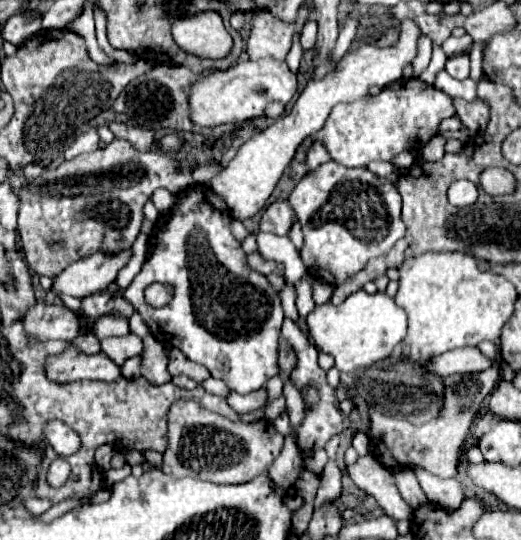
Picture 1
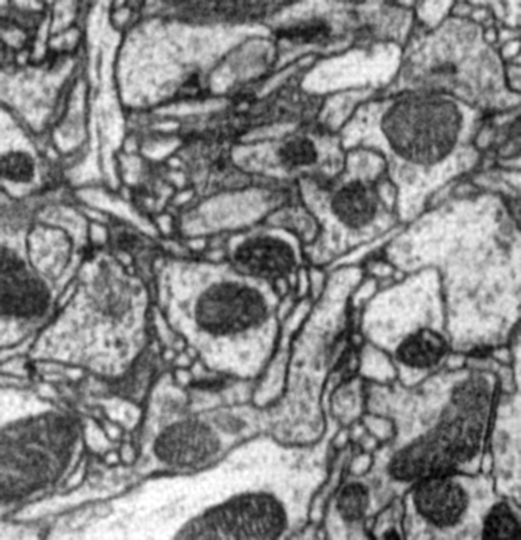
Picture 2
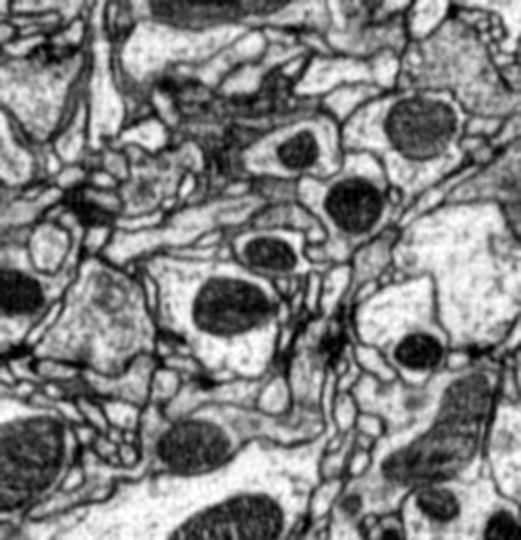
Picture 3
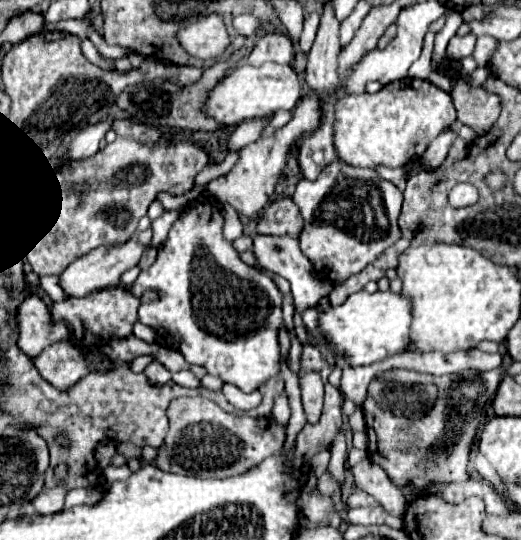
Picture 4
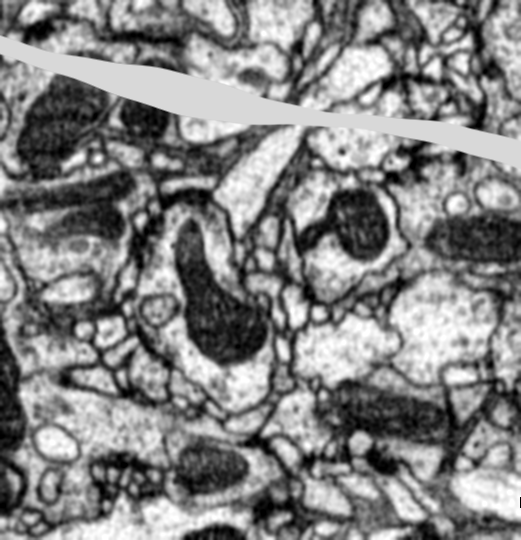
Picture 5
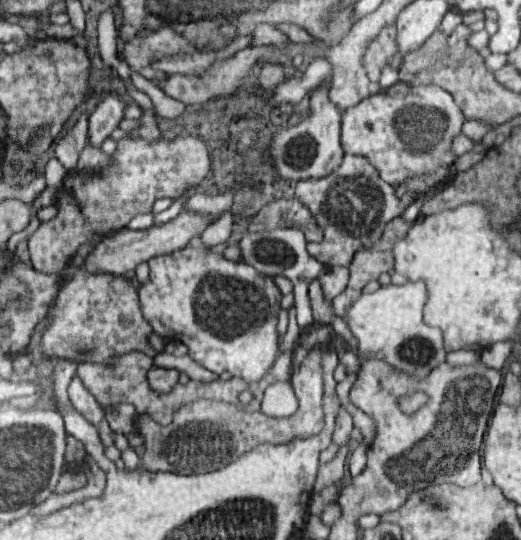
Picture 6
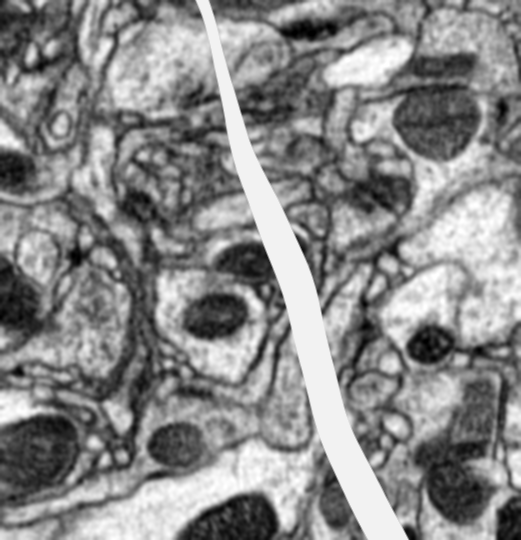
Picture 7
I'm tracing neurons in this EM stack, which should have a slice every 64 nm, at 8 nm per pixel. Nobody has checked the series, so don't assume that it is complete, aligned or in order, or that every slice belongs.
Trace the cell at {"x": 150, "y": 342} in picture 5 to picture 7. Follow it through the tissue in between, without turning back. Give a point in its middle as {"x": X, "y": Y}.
{"x": 221, "y": 327}

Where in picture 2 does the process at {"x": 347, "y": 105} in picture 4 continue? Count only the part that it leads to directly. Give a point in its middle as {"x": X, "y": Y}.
{"x": 429, "y": 138}

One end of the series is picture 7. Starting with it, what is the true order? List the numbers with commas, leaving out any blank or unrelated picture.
7, 2, 3, 6, 4, 1, 5

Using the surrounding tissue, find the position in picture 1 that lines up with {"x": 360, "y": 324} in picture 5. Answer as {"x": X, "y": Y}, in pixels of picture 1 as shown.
{"x": 365, "y": 305}

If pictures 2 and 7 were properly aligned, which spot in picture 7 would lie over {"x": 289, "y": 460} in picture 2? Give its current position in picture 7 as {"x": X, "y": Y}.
{"x": 278, "y": 464}

